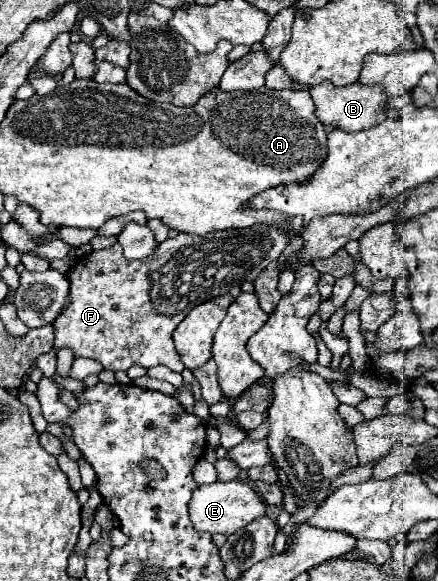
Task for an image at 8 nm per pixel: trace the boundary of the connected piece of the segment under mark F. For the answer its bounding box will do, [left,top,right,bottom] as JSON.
[53,224,293,372]

